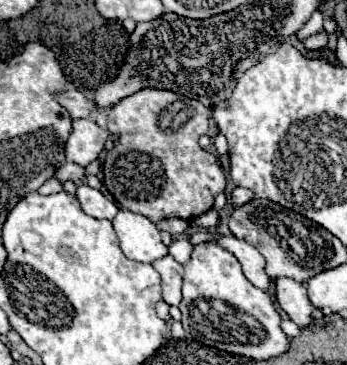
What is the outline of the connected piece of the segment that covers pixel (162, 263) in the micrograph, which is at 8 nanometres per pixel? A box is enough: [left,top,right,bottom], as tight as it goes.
[152,255,182,305]

